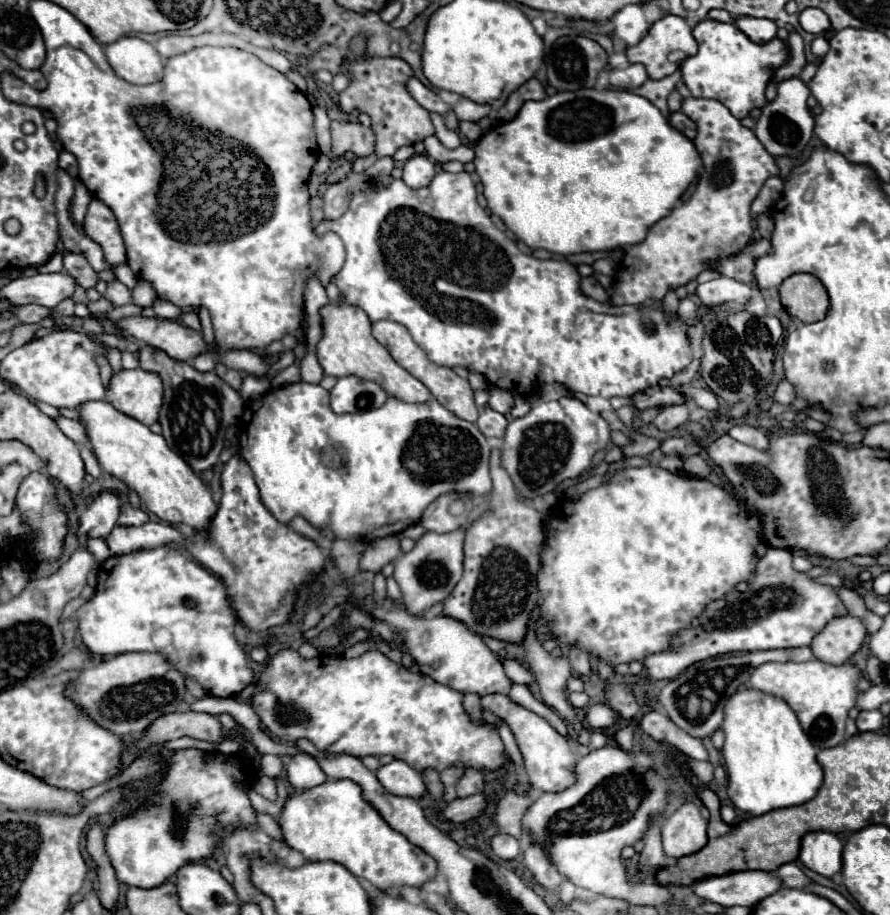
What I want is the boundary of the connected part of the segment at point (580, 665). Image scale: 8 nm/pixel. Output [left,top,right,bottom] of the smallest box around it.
[569,646,591,676]

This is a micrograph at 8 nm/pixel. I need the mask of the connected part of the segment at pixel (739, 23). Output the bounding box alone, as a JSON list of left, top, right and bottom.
[735,18,777,44]

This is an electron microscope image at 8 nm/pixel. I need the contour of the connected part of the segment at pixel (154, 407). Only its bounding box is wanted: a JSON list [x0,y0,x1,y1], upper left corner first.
[107,368,163,426]

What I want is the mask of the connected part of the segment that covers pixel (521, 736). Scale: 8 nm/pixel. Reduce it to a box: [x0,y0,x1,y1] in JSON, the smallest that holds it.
[481,694,575,792]

